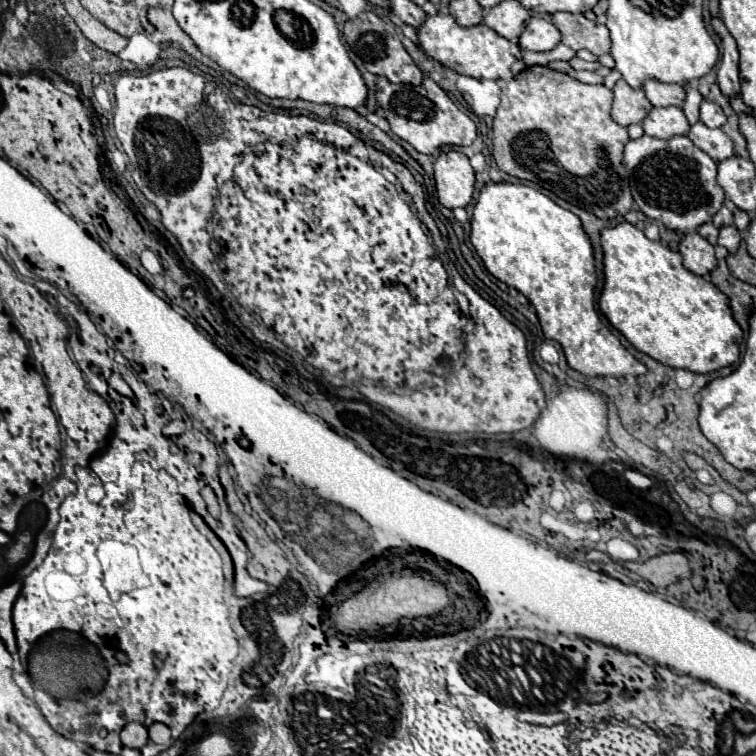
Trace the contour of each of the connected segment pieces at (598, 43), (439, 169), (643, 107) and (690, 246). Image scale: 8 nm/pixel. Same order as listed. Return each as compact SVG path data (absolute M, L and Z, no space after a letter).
M570 12L552 14L552 24L562 32L566 46L572 50L590 50L596 56L610 52L610 34L604 24L588 22L582 16L574 16Z
M458 150L440 152L434 160L434 180L438 200L446 208L466 206L474 192L474 168Z
M618 80L614 86L614 104L612 104L612 120L620 126L640 124L648 112L652 110L652 104L648 102L646 94L642 90L632 90L624 80Z
M688 232L680 240L678 246L682 254L684 268L688 268L694 274L708 274L716 268L716 256L714 256L714 246L704 240L698 232Z

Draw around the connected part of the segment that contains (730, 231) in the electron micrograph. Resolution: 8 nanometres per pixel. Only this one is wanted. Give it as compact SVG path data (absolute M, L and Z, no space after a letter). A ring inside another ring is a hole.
M722 226L720 228L720 236L718 236L718 244L724 246L728 252L736 252L738 250L738 244L740 244L742 236L740 232L736 230L736 226Z

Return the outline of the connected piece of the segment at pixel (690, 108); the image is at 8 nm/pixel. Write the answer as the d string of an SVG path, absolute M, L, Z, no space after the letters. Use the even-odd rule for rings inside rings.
M686 84L684 88L686 88L688 96L686 96L686 100L684 100L682 112L686 114L686 118L688 118L690 124L696 124L696 122L700 122L700 102L702 102L702 96L700 96L698 90L690 88L688 84Z

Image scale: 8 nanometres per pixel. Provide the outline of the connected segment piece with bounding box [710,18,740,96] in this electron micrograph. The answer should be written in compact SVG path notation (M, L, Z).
M720 18L710 20L712 30L720 36L722 40L722 64L718 68L718 86L724 96L732 96L740 92L740 80L738 80L738 48L736 40L728 34L724 22Z

